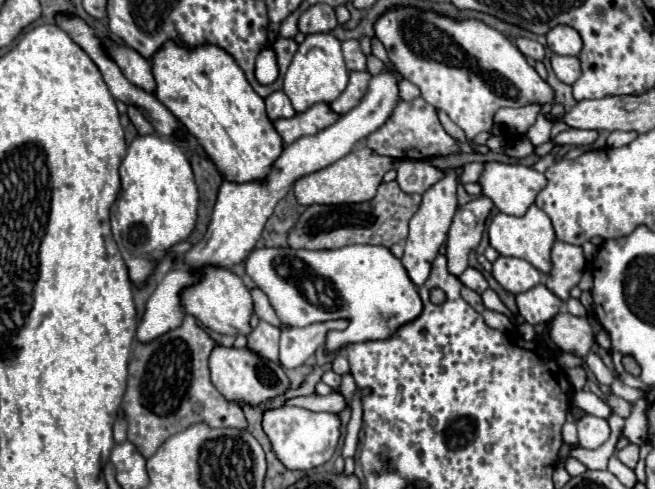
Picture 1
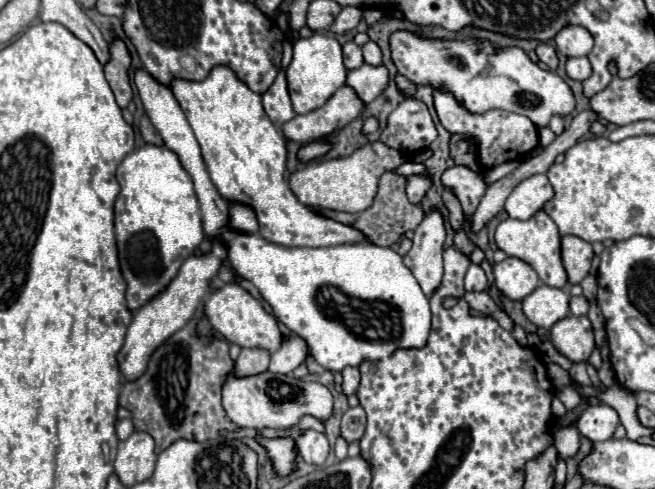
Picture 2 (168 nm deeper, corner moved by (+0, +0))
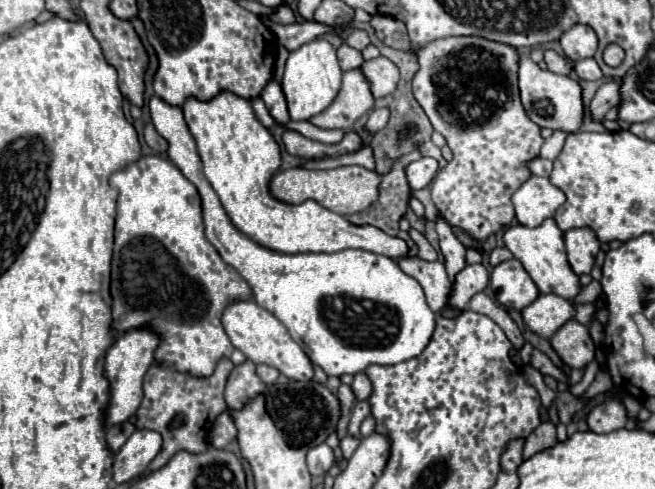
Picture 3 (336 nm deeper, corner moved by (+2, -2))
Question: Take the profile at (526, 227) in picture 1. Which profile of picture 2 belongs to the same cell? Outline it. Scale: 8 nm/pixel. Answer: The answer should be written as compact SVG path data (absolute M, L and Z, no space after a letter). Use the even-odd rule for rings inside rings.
M540 210L536 216L532 216L530 220L524 220L524 222L512 220L512 218L502 220L496 228L496 244L508 256L520 258L526 264L530 264L536 270L542 284L552 286L552 288L568 286L568 274L564 270L562 256L560 256L560 234L558 234L554 220L546 212Z

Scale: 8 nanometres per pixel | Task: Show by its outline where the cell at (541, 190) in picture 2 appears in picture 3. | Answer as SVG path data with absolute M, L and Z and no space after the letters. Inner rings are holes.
M530 176L512 196L516 220L530 228L540 226L544 218L552 218L564 200L564 192L542 176Z

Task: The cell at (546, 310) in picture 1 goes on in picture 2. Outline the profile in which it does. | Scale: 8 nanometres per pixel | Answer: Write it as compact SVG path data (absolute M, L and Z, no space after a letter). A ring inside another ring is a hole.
M538 286L530 296L522 300L522 308L532 324L550 330L558 320L570 314L568 302L570 302L568 290Z

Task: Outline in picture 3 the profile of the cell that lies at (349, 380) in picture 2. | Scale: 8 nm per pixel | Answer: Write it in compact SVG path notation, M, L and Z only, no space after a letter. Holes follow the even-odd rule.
M360 372L354 376L354 382L350 384L350 388L356 394L356 400L366 400L372 392L372 382L368 380L368 376L364 372Z

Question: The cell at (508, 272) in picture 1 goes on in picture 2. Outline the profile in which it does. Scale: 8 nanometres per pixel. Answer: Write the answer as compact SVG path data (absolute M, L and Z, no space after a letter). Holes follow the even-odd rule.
M506 258L494 264L494 284L510 300L524 300L540 286L540 278L532 266L520 258Z

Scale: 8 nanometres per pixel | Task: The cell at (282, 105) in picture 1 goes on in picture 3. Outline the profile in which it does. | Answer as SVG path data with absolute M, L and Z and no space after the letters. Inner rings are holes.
M270 80L270 82L266 84L266 88L262 90L260 98L264 100L270 116L272 116L278 124L286 124L286 122L290 120L288 108L286 108L286 98L284 98L284 92L282 92L280 82Z

